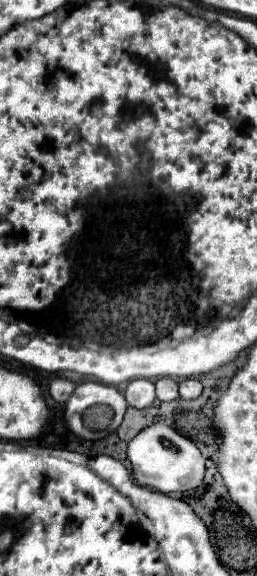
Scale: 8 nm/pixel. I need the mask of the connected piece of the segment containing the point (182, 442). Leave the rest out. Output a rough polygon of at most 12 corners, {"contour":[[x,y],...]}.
{"contour":[[160,422],[128,442],[140,486],[200,486],[198,446]]}

